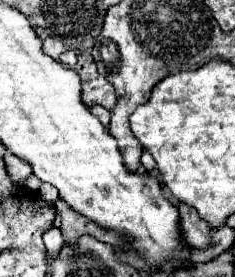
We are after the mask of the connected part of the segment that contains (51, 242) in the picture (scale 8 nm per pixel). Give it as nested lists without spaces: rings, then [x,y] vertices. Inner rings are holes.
[[[56,226],[48,228],[48,230],[44,232],[42,240],[44,240],[44,246],[46,246],[48,254],[56,254],[56,250],[64,244],[64,242],[62,242],[62,232],[60,232],[60,228],[56,228]]]

